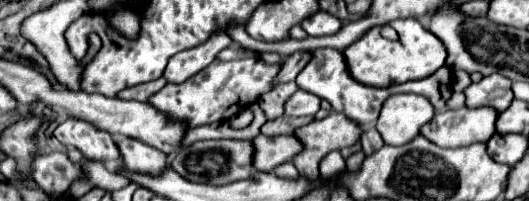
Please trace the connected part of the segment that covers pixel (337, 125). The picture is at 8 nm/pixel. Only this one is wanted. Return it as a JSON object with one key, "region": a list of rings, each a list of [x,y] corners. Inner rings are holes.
{"region":[[[329,114],[323,120],[313,120],[311,124],[295,130],[299,140],[303,140],[305,148],[301,156],[295,156],[293,164],[299,174],[309,182],[315,182],[320,176],[319,162],[331,150],[341,150],[353,146],[361,140],[363,128],[349,120],[345,114]]]}

